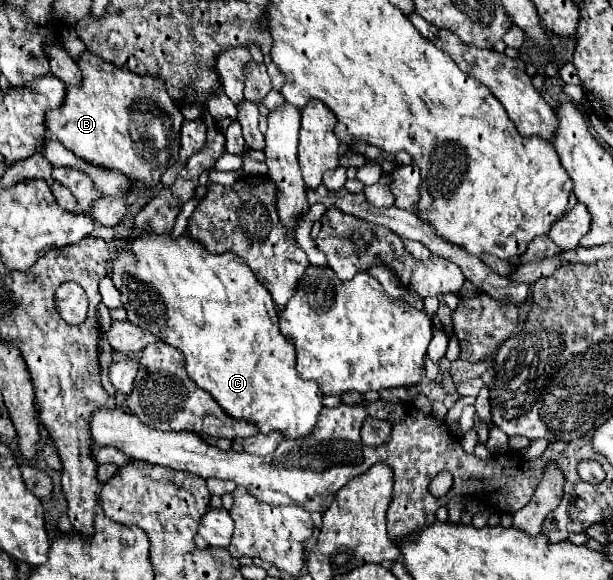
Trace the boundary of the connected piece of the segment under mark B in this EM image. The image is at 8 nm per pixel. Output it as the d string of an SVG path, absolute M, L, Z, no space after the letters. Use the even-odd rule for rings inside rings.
M87 52L83 54L79 68L83 72L81 86L67 86L65 104L59 110L47 112L47 130L51 138L59 140L67 150L71 150L81 160L123 172L131 180L131 188L155 188L161 182L163 172L175 164L179 150L179 130L183 116L175 102L169 98L163 80L155 76L139 76L125 68L115 68L103 62L99 56ZM141 102L151 102L171 118L171 128L175 134L169 134L165 150L153 150L153 144L135 144L129 130L129 112Z

